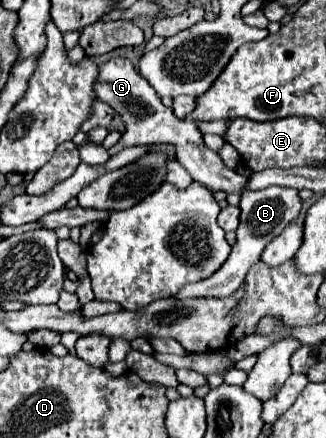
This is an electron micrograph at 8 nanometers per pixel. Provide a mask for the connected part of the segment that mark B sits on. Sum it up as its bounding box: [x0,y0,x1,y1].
[175,187,301,299]

